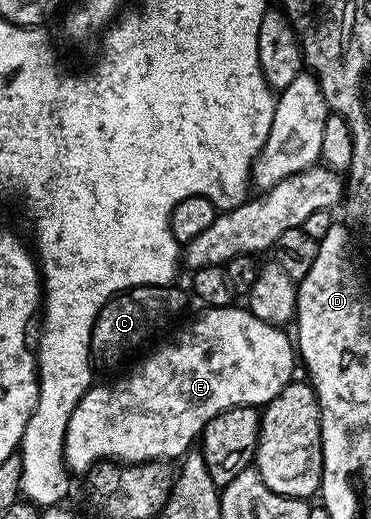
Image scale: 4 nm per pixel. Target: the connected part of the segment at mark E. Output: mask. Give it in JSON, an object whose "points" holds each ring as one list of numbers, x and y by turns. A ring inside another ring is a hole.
{"points":[[246,306,207,307,204,312,204,315,197,316,184,331,177,332,168,343,161,344,128,379,119,379,112,387,91,387,83,396,78,396,75,399,75,408,69,417,69,425,63,438,63,462,67,464,68,472,83,471,82,473,87,473,92,467,111,460,118,461,123,465,134,465,148,461,168,461,167,459,175,458,178,460,192,450,194,443,191,442,194,439,196,442,202,436,203,426,213,417,217,417,217,413,230,407,262,408,269,401,273,401,273,397,277,397,277,393,281,393,281,389,285,389,287,383,292,382,294,375,291,374,295,371,295,363,297,367,297,351,293,346,292,336,290,339,283,327,274,327,272,323,261,321]]}

